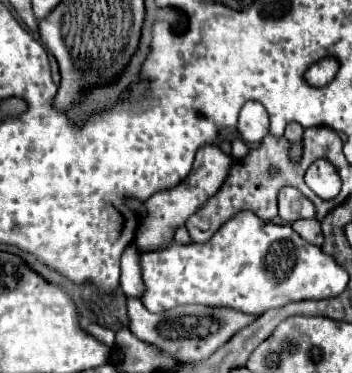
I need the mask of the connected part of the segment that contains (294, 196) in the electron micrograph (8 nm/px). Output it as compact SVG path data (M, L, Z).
M283 187L279 191L279 217L285 223L293 223L297 219L315 219L315 207L295 187Z

